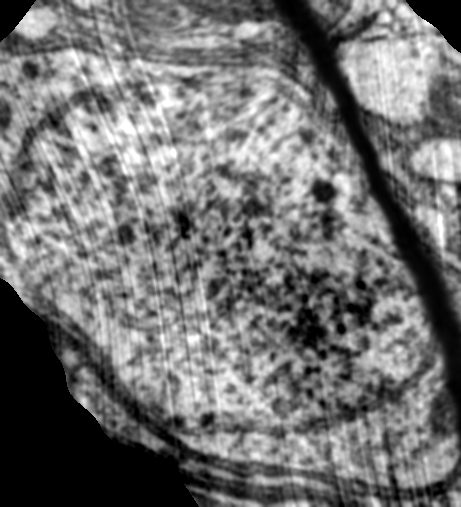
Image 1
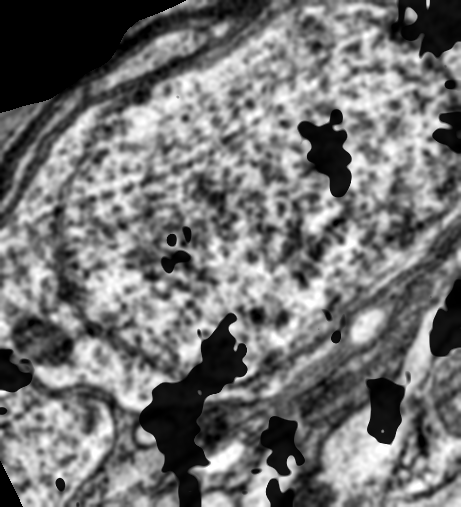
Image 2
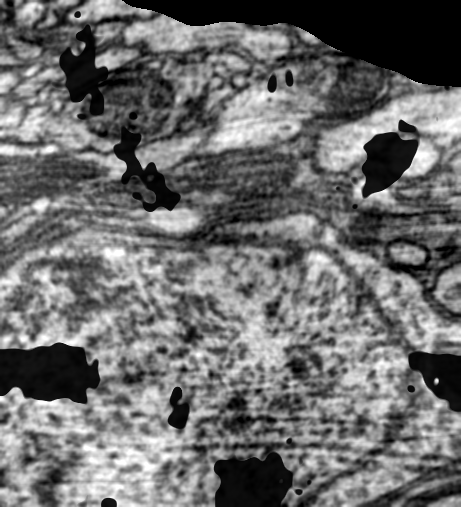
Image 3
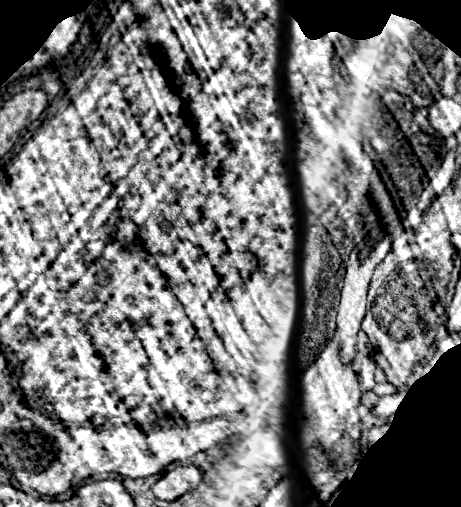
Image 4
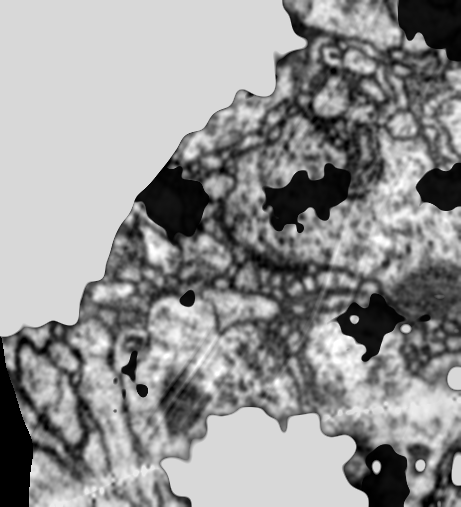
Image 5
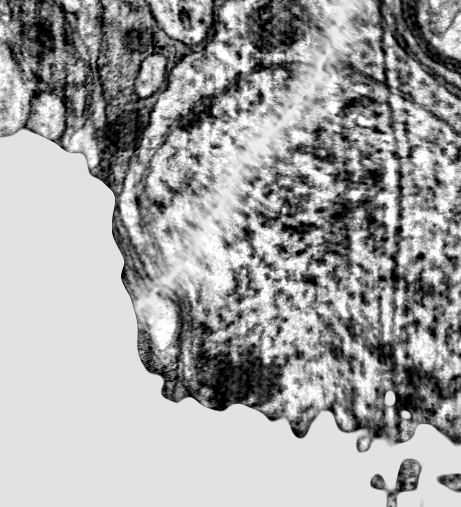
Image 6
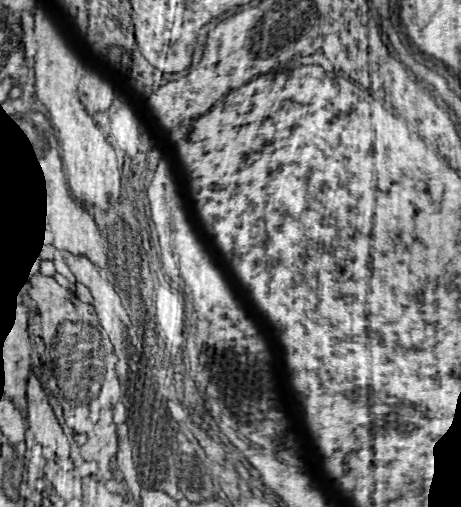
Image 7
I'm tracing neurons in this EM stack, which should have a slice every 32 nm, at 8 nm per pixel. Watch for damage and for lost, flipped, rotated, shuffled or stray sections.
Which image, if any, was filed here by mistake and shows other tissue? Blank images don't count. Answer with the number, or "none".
5

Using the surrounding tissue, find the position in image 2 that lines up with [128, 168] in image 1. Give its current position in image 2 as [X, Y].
[390, 145]

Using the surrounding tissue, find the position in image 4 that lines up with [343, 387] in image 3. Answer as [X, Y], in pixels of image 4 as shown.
[81, 344]

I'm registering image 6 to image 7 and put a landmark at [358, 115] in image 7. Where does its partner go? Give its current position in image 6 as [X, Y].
[374, 101]

